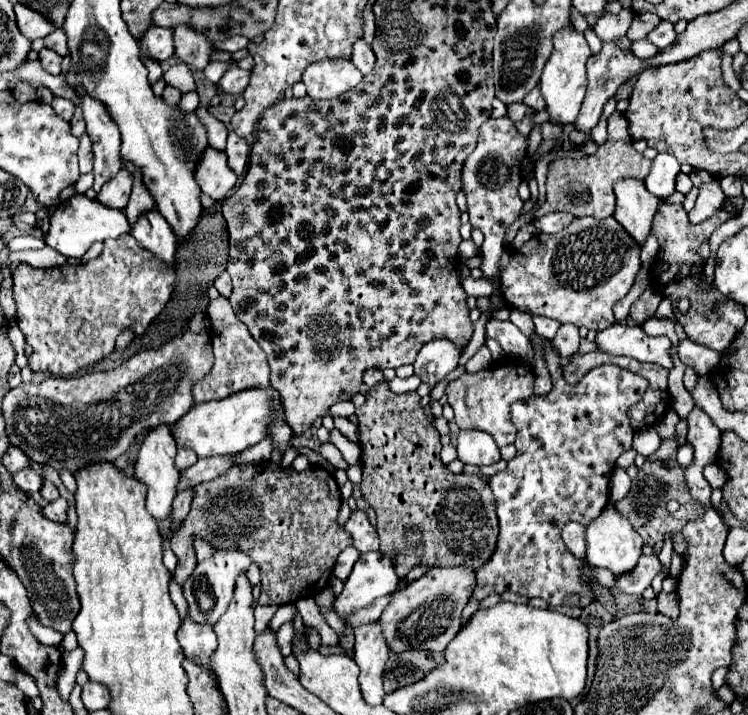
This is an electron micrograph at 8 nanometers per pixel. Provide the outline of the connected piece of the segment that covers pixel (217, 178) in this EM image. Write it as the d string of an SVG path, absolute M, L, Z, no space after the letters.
M208 147L204 151L202 161L198 163L196 169L196 181L200 185L200 189L214 197L216 201L224 201L230 193L230 189L234 189L238 177L236 173L228 167L226 163L226 155L222 151L216 151L212 147Z

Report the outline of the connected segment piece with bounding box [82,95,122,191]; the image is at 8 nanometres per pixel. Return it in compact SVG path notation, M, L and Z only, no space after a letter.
M84 95L82 111L88 125L88 137L94 151L94 189L100 191L120 169L120 131L108 117L108 111L100 101Z

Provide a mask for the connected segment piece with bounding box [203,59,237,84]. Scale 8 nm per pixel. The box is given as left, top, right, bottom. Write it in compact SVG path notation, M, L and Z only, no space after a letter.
M230 59L227 62L211 61L203 72L206 79L213 82L214 84L218 84L219 80L222 78L222 75L226 72L226 69L229 69L232 67L232 65L236 64L237 62L233 59Z

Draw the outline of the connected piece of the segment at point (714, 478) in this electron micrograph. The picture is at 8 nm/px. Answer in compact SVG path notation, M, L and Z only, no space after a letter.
M708 465L708 467L704 467L704 477L708 479L708 483L710 483L714 489L720 489L720 487L724 485L724 481L726 481L726 475L724 475L724 471L722 471L718 465Z

